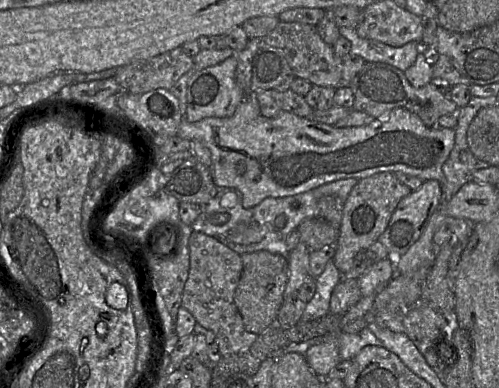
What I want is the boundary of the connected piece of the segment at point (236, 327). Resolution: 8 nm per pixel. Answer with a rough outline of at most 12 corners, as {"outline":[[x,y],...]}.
{"outline":[[192,231],[181,306],[221,356],[248,348],[234,302],[241,255]]}

